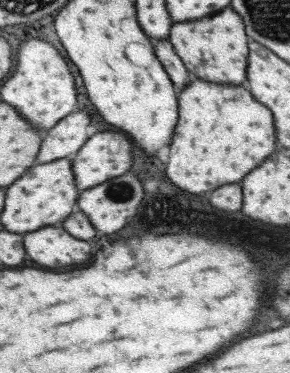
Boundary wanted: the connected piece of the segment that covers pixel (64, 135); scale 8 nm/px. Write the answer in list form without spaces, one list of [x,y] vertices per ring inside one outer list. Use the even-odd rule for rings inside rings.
[[[73,110],[68,116],[64,116],[42,138],[34,164],[42,164],[42,162],[50,162],[50,160],[66,158],[68,154],[74,154],[88,139],[86,128],[88,128],[86,112]]]

